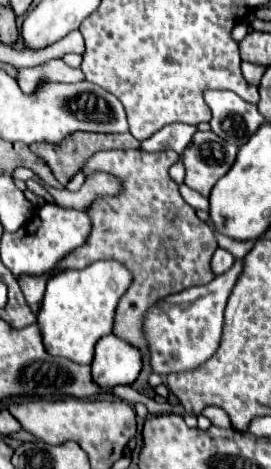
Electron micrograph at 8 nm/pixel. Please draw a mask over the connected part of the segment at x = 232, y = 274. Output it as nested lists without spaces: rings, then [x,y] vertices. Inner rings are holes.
[[[236,260],[236,264],[232,266],[232,270],[228,270],[228,274],[216,276],[210,284],[182,290],[150,306],[150,310],[142,318],[142,336],[148,346],[152,372],[160,376],[190,372],[216,354],[222,340],[226,300],[240,272],[242,272],[242,262]]]

